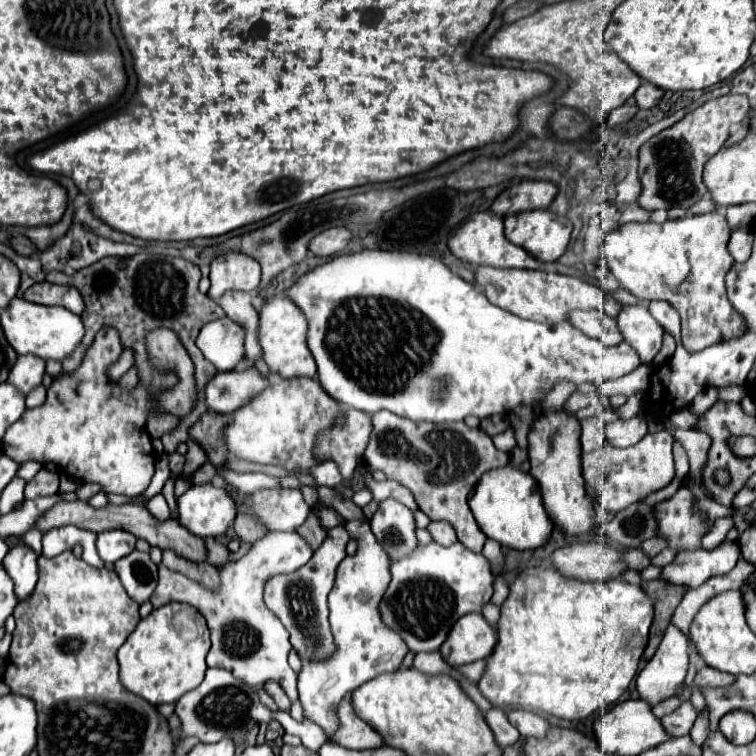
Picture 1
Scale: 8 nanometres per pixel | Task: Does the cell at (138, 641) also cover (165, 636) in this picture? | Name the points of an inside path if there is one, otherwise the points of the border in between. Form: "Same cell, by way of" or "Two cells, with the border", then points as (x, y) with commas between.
Same cell, by way of (143, 641)

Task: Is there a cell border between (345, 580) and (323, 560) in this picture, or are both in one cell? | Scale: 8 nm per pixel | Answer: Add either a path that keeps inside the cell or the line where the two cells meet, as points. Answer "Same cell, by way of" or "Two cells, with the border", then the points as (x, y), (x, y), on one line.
Two cells, with the border (326, 658), (329, 658), (337, 649), (329, 622), (329, 601), (327, 598), (334, 586), (337, 568), (347, 556)

